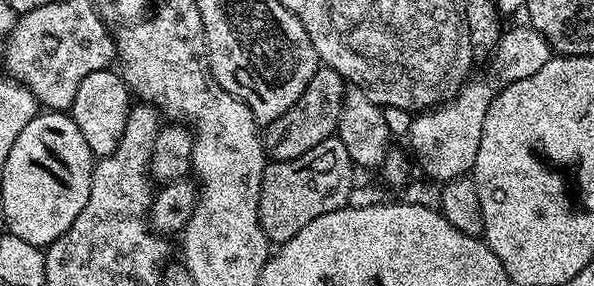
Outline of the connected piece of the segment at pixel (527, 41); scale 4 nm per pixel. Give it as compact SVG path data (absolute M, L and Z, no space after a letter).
M529 25L522 26L515 27L512 31L504 30L500 34L499 44L497 44L493 52L495 64L491 67L491 76L488 79L468 78L461 90L451 100L414 116L409 132L412 151L410 151L410 154L413 159L413 154L415 154L415 159L419 162L420 169L429 178L436 179L436 184L442 185L451 179L462 179L474 168L477 149L481 146L481 125L485 125L485 113L489 109L489 105L494 101L495 96L507 84L517 81L521 77L530 77L533 73L537 73L537 69L541 69L541 65L545 65L545 61L549 61L553 57L552 49L545 41L545 37L541 37L541 33L537 33Z

